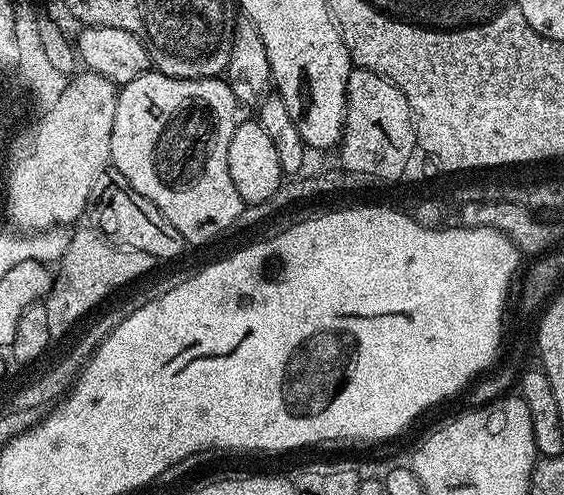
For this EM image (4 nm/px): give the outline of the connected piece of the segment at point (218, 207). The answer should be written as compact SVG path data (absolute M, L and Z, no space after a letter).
M147 71L118 89L110 144L113 168L118 169L144 199L151 201L191 246L220 236L244 210L240 191L236 191L236 183L232 183L228 171L228 143L232 143L234 129L240 124L238 111L240 104L230 86L218 77L172 78L157 71Z

